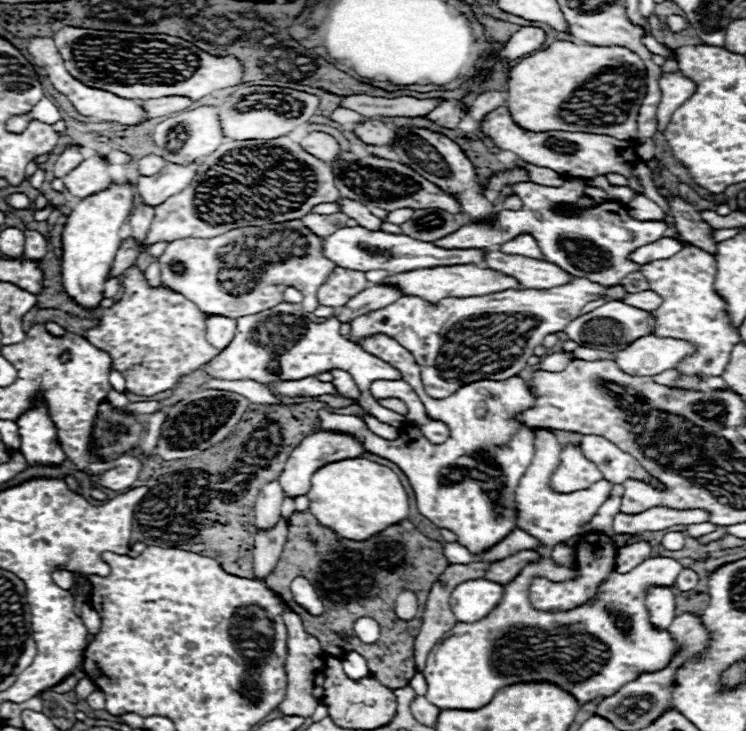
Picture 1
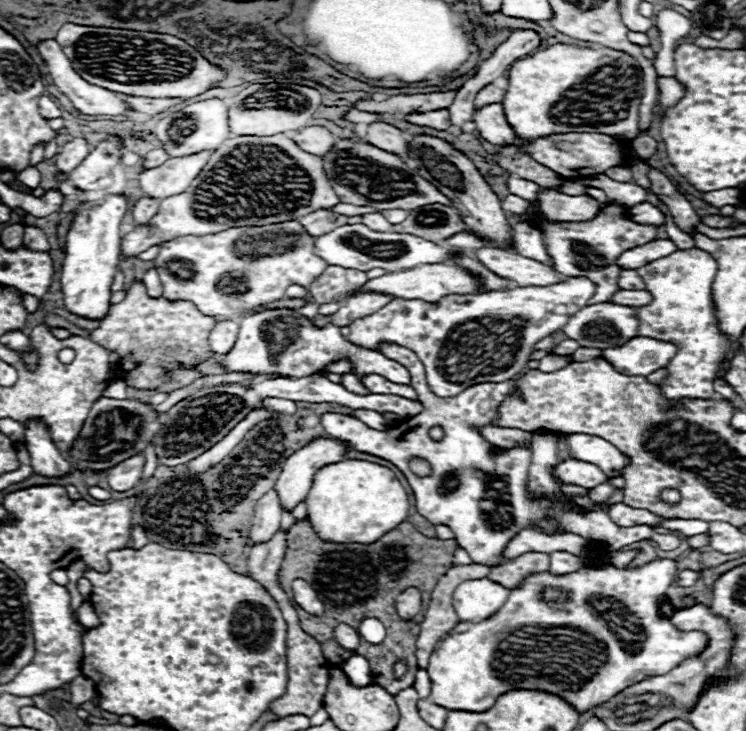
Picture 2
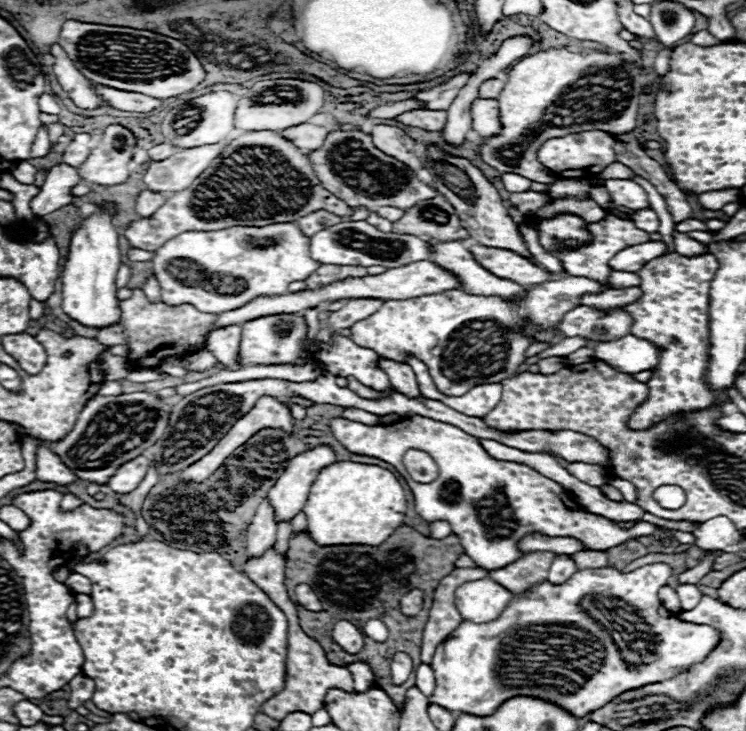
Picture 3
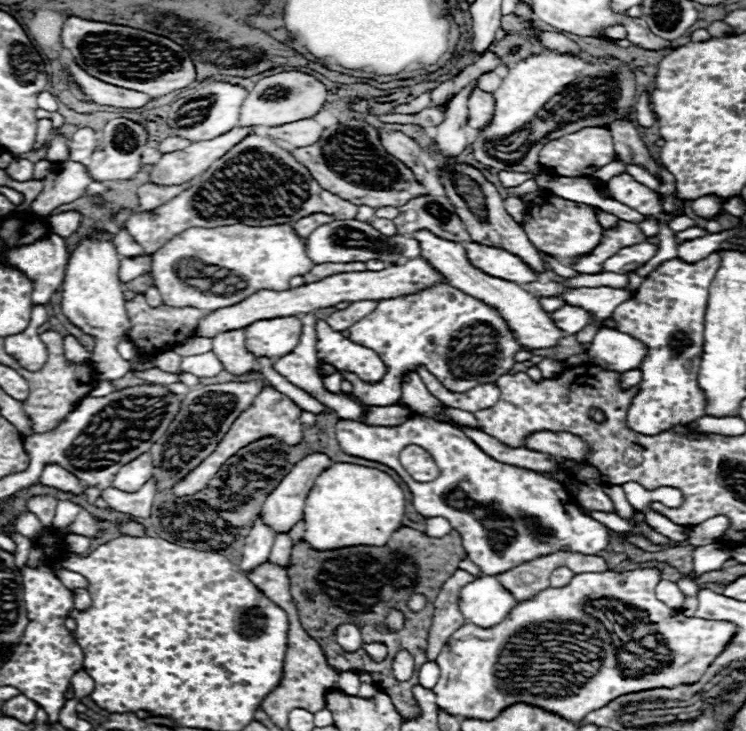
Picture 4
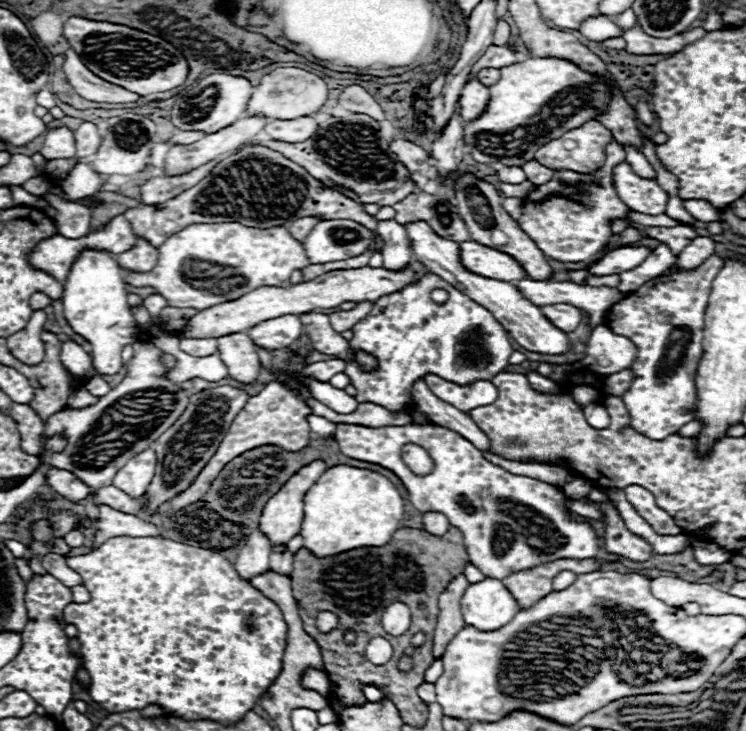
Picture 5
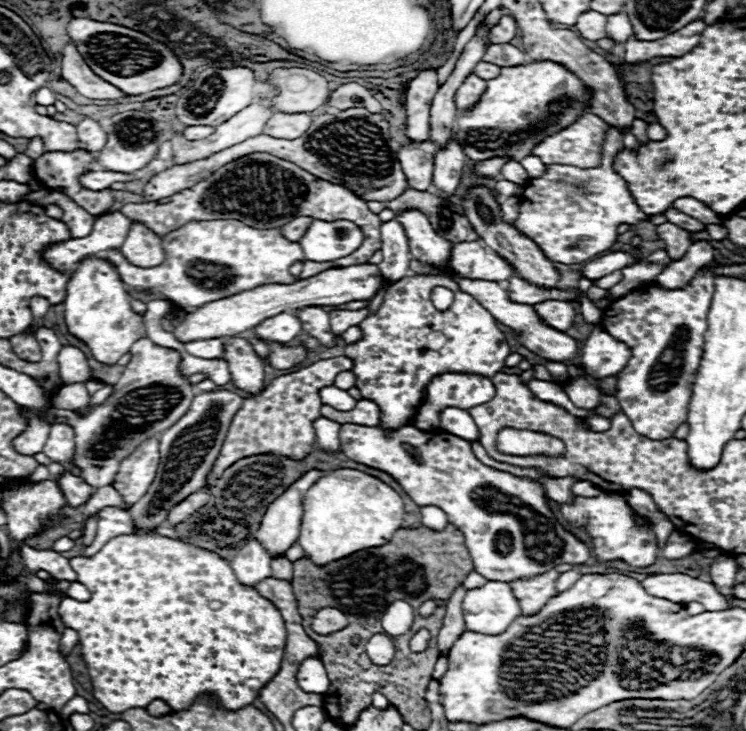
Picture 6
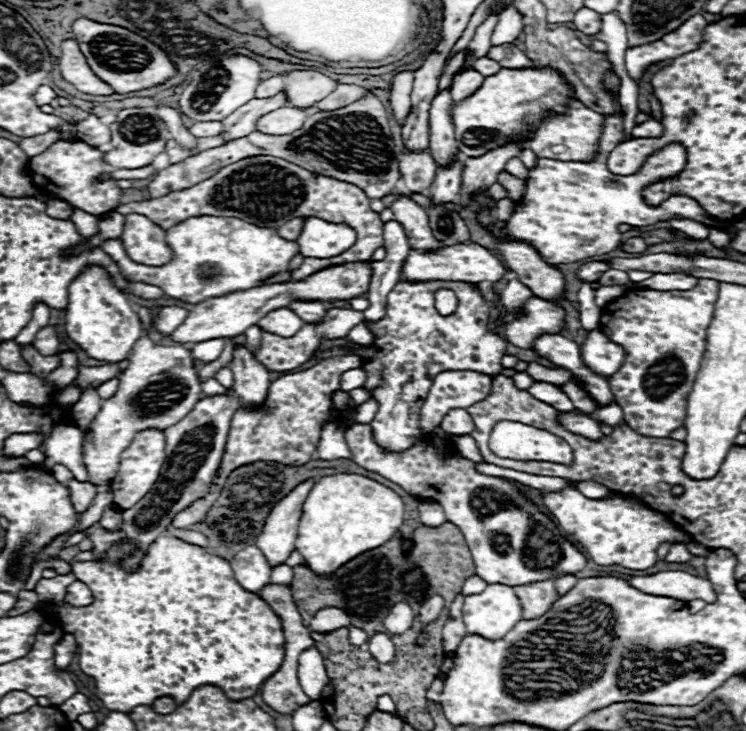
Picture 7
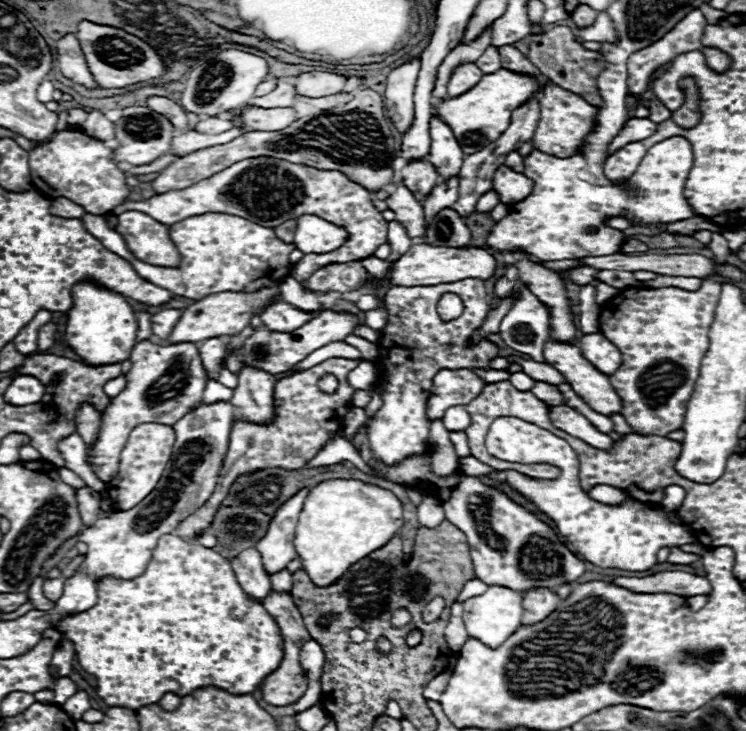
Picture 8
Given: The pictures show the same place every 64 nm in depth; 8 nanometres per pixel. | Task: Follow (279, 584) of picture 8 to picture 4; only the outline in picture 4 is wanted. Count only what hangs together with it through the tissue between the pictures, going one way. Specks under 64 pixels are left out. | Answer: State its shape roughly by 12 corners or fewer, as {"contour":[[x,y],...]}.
{"contour":[[278,534],[270,562],[288,568],[290,536]]}

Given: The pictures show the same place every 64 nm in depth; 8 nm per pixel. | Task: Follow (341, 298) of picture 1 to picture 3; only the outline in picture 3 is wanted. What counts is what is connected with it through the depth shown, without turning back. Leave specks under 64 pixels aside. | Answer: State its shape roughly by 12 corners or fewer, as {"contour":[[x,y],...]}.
{"contour":[[322,266],[306,286],[310,290],[344,278],[366,276],[362,266]]}

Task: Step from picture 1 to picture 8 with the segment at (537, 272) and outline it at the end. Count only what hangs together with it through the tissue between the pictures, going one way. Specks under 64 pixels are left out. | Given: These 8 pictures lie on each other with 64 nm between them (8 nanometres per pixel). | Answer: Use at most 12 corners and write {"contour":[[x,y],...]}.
{"contour":[[414,244],[392,270],[392,286],[488,280],[484,248]]}

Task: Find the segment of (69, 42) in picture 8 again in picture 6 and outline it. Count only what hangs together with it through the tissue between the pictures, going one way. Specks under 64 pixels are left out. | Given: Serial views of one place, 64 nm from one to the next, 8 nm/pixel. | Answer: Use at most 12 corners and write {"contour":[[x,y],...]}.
{"contour":[[72,42],[62,52],[62,78],[82,96],[128,96],[96,76]]}

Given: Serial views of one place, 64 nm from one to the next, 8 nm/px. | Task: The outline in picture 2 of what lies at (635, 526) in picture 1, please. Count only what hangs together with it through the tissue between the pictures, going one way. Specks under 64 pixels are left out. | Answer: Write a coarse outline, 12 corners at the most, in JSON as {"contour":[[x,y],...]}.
{"contour":[[616,504],[612,520],[620,528],[648,524],[658,528],[664,516]]}

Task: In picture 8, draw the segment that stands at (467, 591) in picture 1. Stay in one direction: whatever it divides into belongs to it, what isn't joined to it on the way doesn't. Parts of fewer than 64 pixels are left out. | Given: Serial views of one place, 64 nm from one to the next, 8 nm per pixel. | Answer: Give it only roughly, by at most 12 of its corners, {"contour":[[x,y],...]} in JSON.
{"contour":[[504,586],[464,600],[470,638],[500,646],[522,622],[522,596]]}

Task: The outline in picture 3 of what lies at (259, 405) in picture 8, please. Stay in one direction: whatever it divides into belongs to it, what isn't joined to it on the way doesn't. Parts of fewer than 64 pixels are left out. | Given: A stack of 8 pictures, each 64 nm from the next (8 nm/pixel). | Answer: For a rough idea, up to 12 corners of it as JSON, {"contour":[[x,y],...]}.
{"contour":[[238,324],[216,328],[206,348],[230,370],[236,362],[240,332]]}

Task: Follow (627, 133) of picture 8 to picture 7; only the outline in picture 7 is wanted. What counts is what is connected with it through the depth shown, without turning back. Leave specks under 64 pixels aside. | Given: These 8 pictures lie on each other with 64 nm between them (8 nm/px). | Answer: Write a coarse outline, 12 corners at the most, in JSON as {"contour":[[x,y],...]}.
{"contour":[[658,120],[634,126],[636,138],[658,138],[664,128]]}

